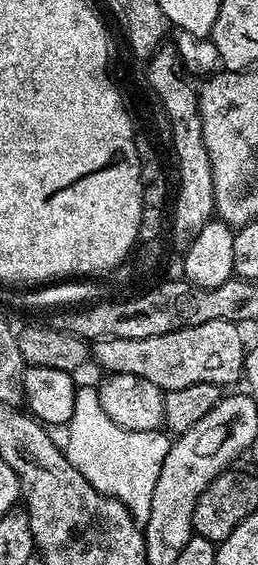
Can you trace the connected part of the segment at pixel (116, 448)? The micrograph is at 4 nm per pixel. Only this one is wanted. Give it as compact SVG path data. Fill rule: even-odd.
M79 387L76 394L76 406L70 419L70 423L65 425L66 444L64 451L68 462L88 478L88 482L97 492L103 492L105 496L111 496L119 500L125 508L136 518L144 518L152 506L152 490L156 490L156 478L160 478L160 466L164 466L164 458L168 454L172 440L165 431L156 432L133 432L124 430L104 414L104 406L100 406L97 387Z

